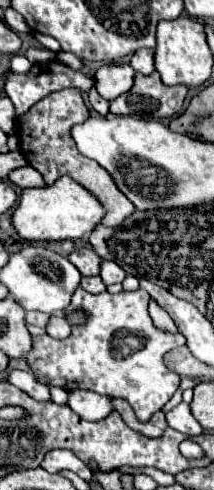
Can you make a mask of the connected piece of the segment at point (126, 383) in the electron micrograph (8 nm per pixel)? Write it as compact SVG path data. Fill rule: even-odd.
M77 288L71 296L69 306L63 310L65 316L69 316L71 312L85 312L87 320L85 324L75 324L71 326L71 334L65 340L53 340L51 336L35 336L33 338L33 348L27 354L27 364L35 376L37 382L45 384L45 386L57 386L57 388L65 388L65 390L91 390L91 392L99 392L105 396L113 396L113 398L125 398L131 408L135 410L139 420L149 420L149 416L153 416L153 412L161 410L171 396L175 394L175 390L179 388L181 378L167 370L163 356L185 344L185 338L181 334L169 334L169 332L161 332L153 326L151 316L147 312L147 304L149 300L145 298L145 290L135 290L135 292L119 292L119 294L109 294L109 292L101 292L101 294L89 294L83 288Z

